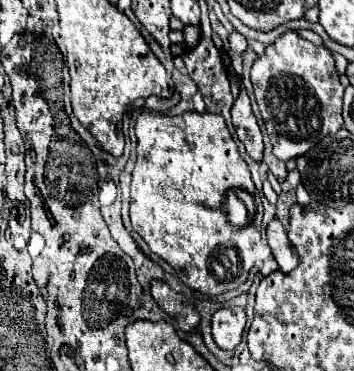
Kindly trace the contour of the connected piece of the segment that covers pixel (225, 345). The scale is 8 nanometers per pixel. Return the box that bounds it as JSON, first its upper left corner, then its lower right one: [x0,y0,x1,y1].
[211,307,245,351]

